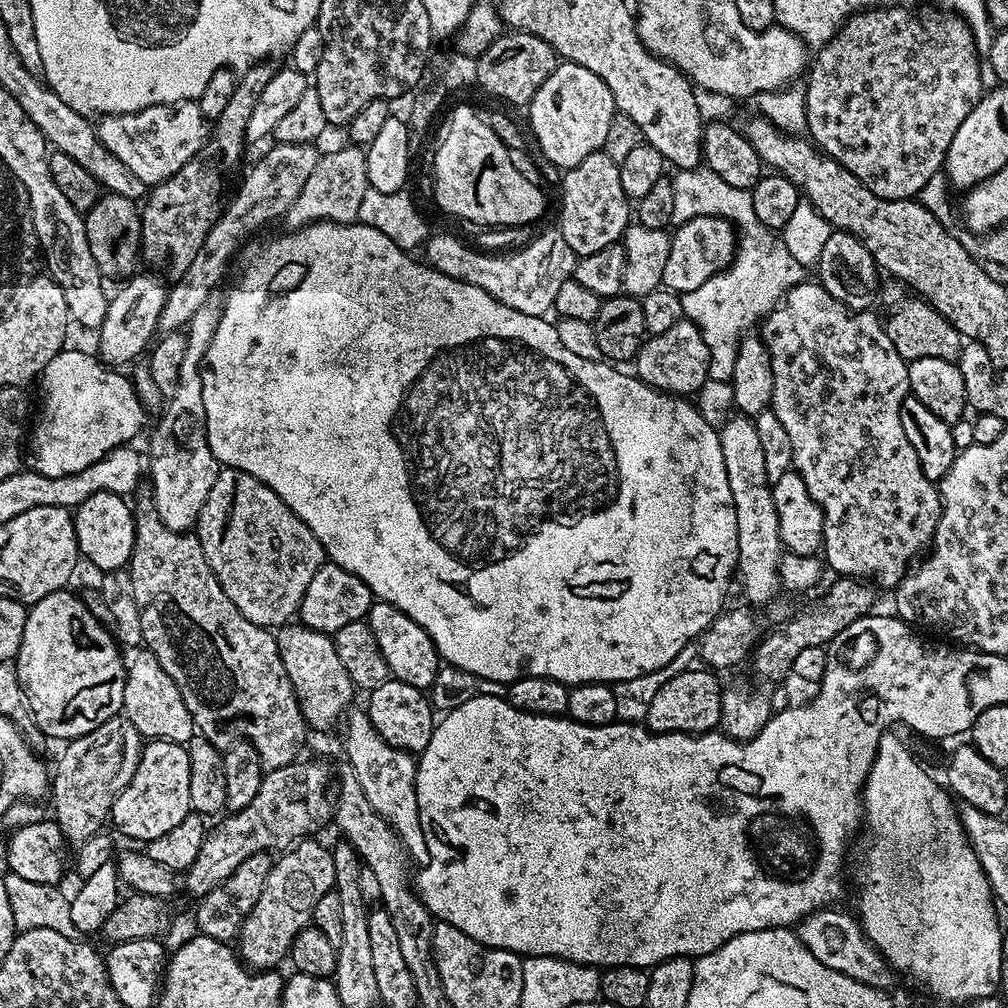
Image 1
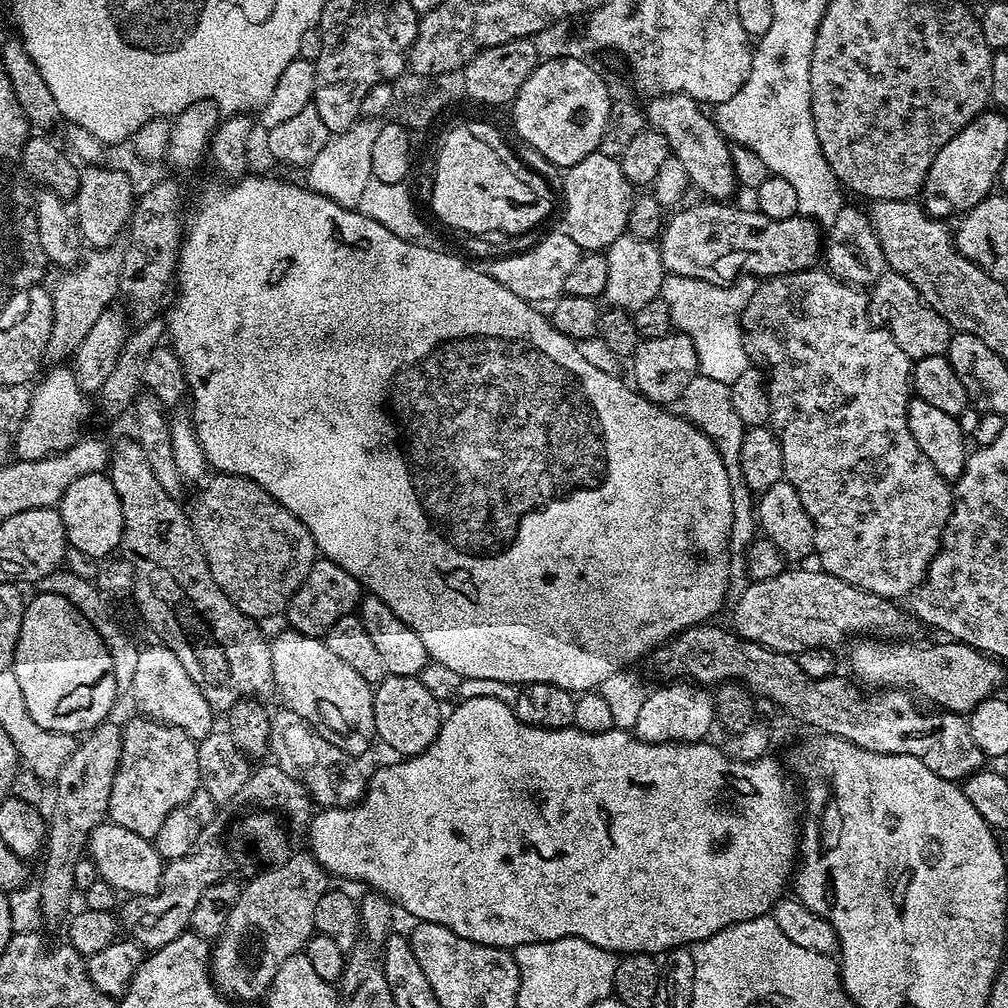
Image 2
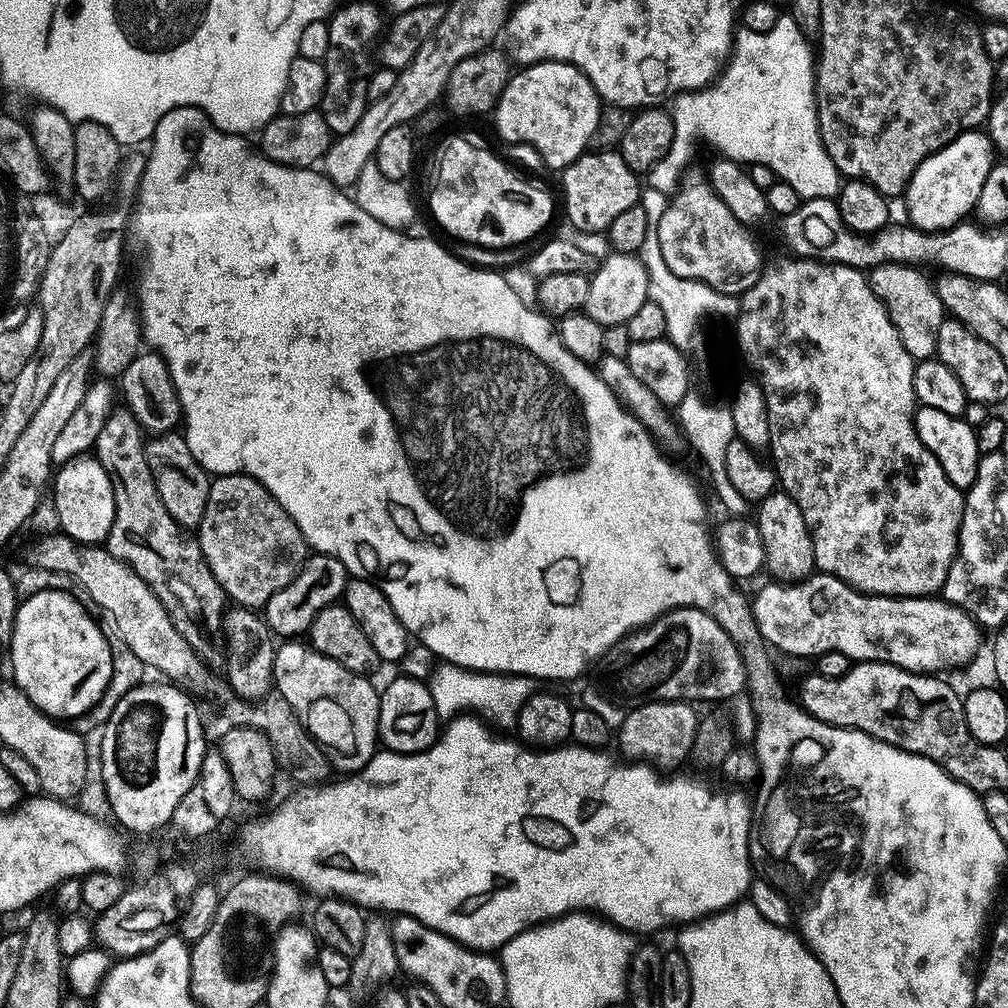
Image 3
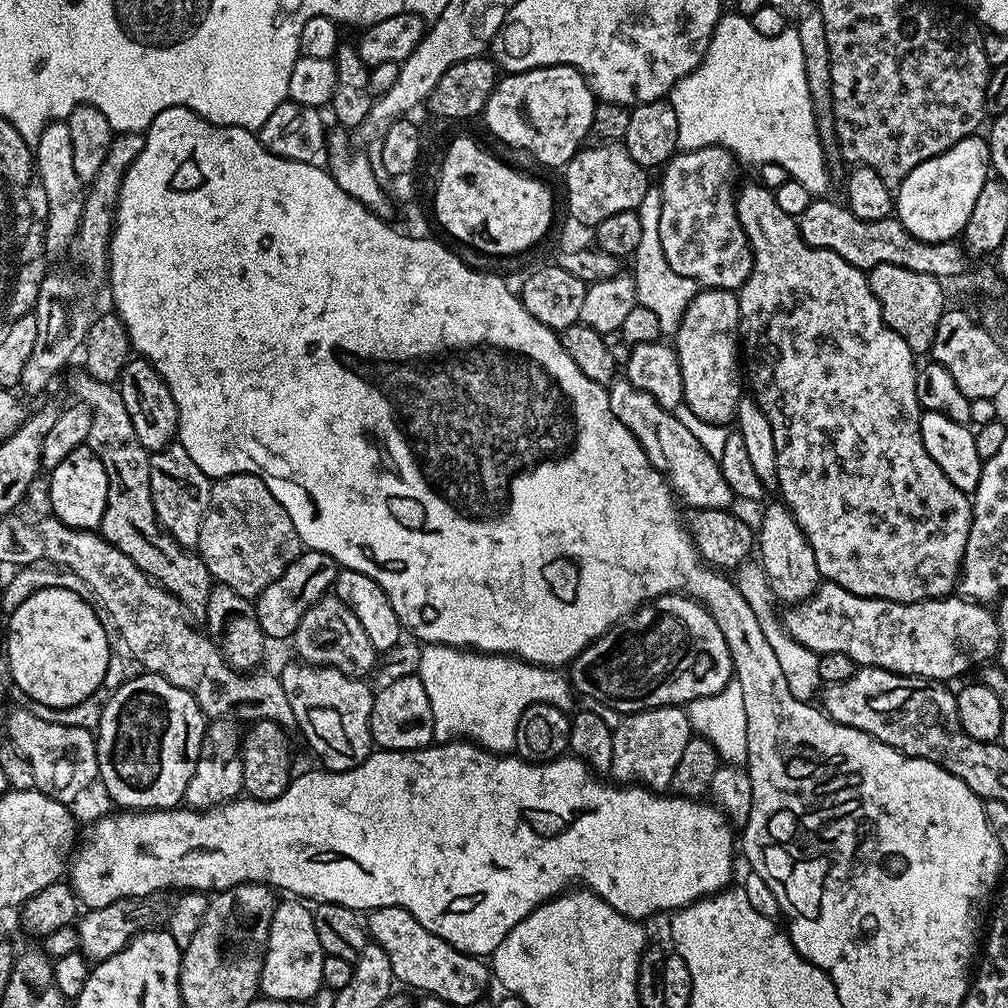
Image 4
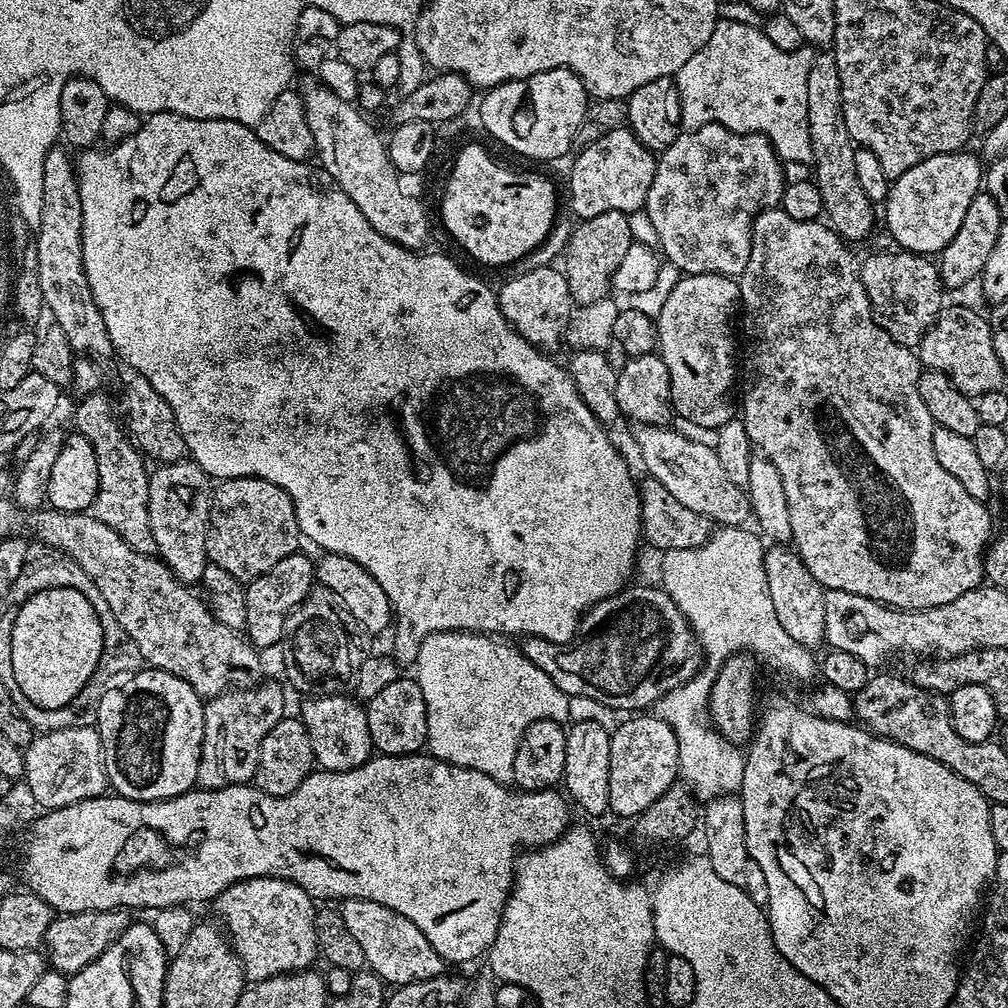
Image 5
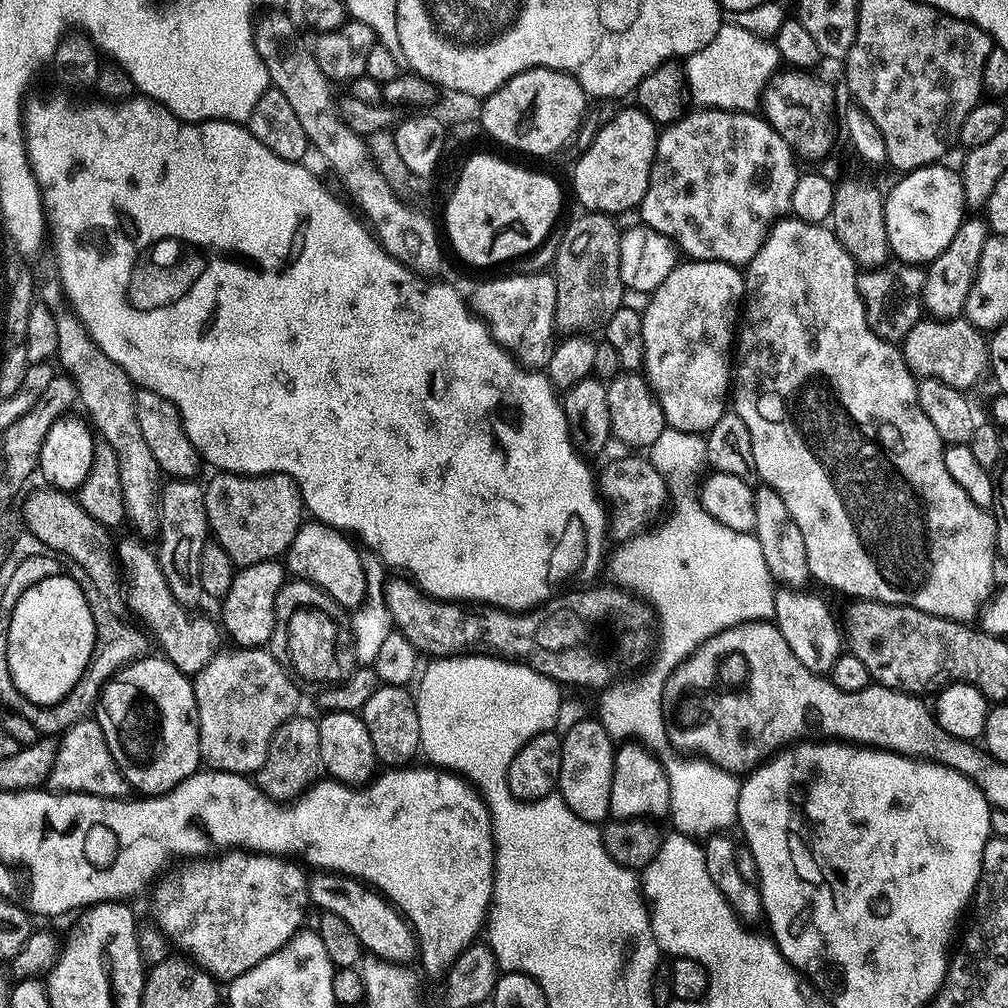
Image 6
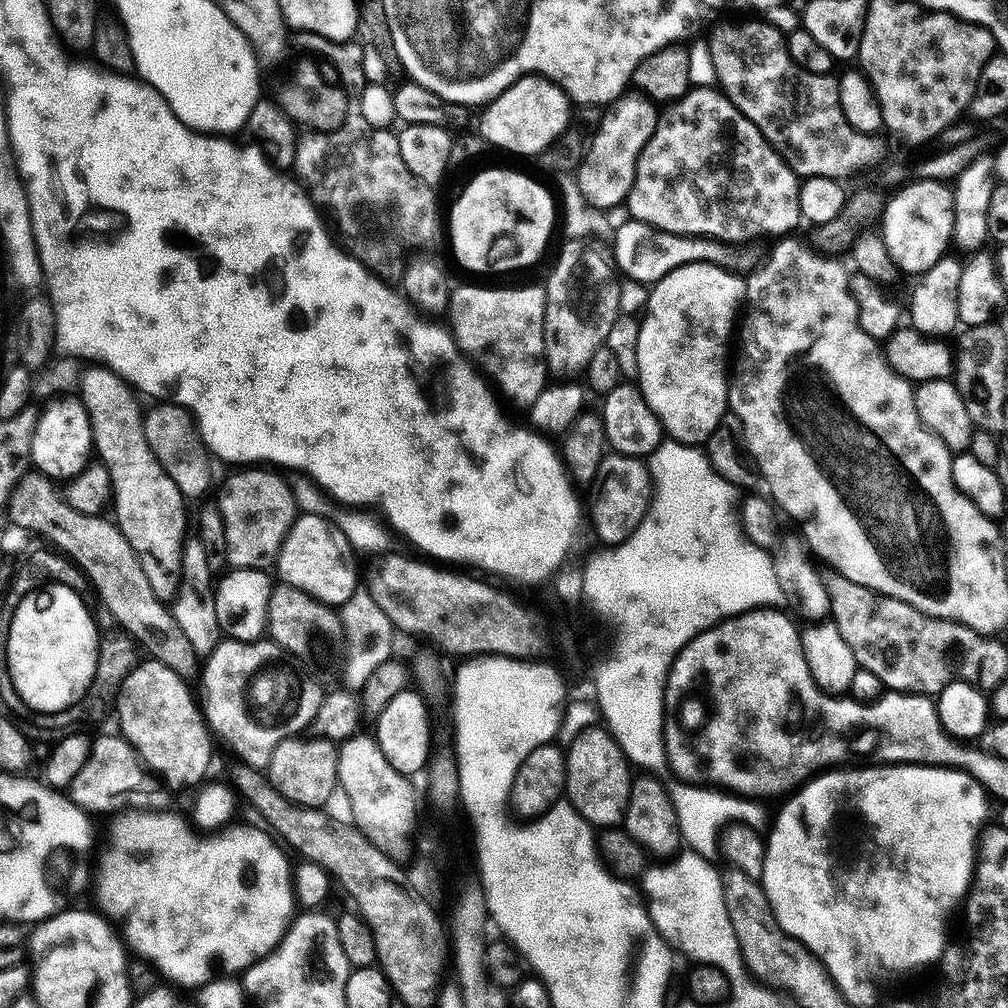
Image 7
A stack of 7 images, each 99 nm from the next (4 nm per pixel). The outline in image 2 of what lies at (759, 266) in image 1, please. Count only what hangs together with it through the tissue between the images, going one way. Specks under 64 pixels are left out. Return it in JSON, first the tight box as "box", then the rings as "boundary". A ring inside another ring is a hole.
{"box":[660,273,757,386],"boundary":[[[672,273],[665,275],[660,290],[660,298],[670,306],[673,327],[677,331],[685,333],[694,344],[699,362],[697,368],[699,375],[732,386],[752,366],[751,360],[745,352],[741,318],[749,305],[750,298],[756,293],[756,286],[757,281],[753,277],[745,276],[739,277],[728,285],[719,285],[707,283],[704,280],[688,280],[684,276]]]}

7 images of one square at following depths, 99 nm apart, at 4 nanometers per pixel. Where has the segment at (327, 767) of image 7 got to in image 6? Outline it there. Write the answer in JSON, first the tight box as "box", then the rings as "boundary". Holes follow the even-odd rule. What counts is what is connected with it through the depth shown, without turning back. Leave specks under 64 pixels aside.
{"box":[254,714,321,802],"boundary":[[[297,714],[280,727],[272,736],[272,741],[266,754],[266,762],[262,762],[259,772],[255,773],[254,780],[260,791],[265,792],[272,800],[277,802],[291,802],[304,795],[321,775],[320,762],[320,725],[315,719]]]}

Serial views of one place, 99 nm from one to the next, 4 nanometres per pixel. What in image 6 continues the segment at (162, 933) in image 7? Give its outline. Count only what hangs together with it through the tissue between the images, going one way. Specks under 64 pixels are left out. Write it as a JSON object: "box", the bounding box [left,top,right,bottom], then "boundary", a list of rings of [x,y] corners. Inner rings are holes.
{"box":[152,850,310,982],"boundary":[[[232,850],[219,858],[208,858],[197,864],[200,864],[197,868],[190,869],[157,894],[152,904],[152,916],[156,919],[155,927],[169,941],[175,944],[176,940],[177,946],[189,952],[193,956],[191,959],[217,981],[231,982],[246,974],[246,970],[258,966],[258,962],[279,948],[286,947],[305,927],[304,907],[309,907],[310,901],[305,869],[299,863],[279,856]]]}

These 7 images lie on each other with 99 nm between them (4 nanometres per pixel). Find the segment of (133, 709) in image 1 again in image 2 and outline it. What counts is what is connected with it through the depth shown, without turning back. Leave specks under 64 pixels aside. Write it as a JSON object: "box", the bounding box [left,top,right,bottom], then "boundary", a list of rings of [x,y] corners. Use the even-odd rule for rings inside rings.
{"box":[131,642,216,740],"boundary":[[[159,642],[152,643],[152,646],[144,646],[138,656],[137,667],[135,668],[134,682],[131,690],[131,697],[134,698],[137,706],[147,719],[162,721],[164,724],[178,726],[184,733],[190,734],[192,740],[205,740],[215,729],[214,718],[216,714],[214,709],[206,701],[201,688],[190,677],[182,667],[182,662],[178,661],[178,656],[172,650]]]}

